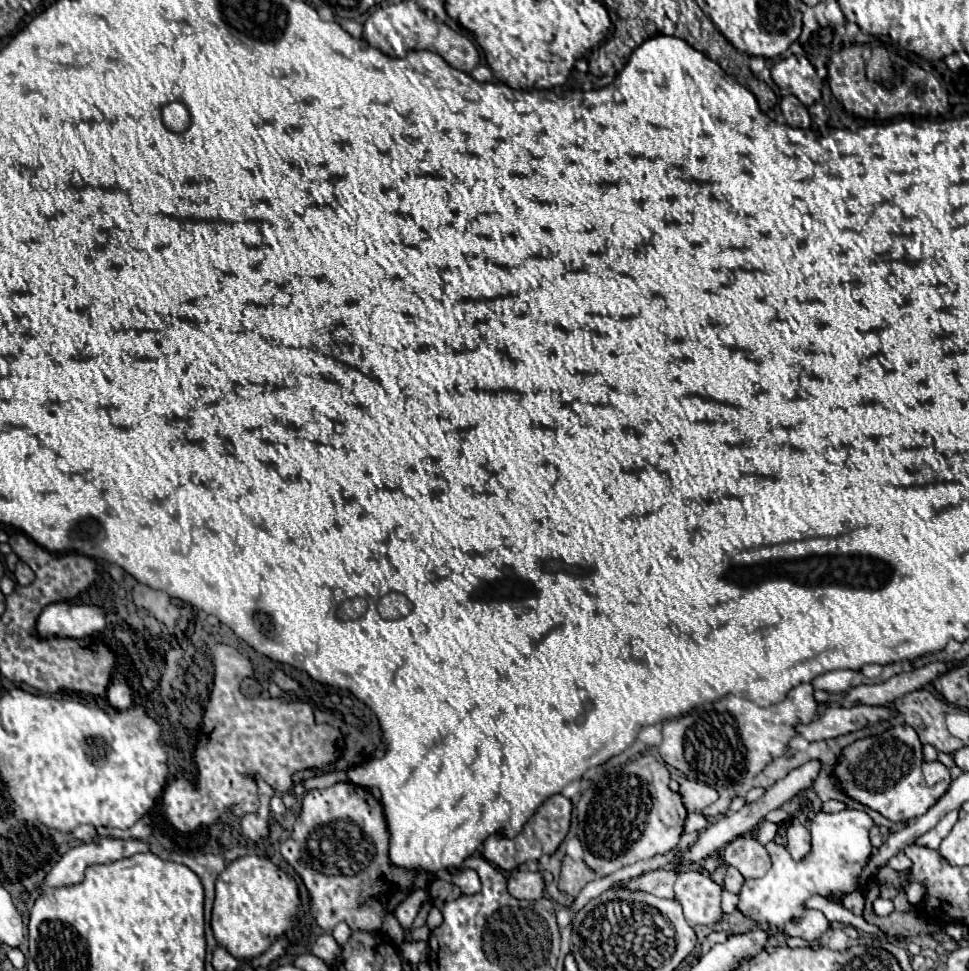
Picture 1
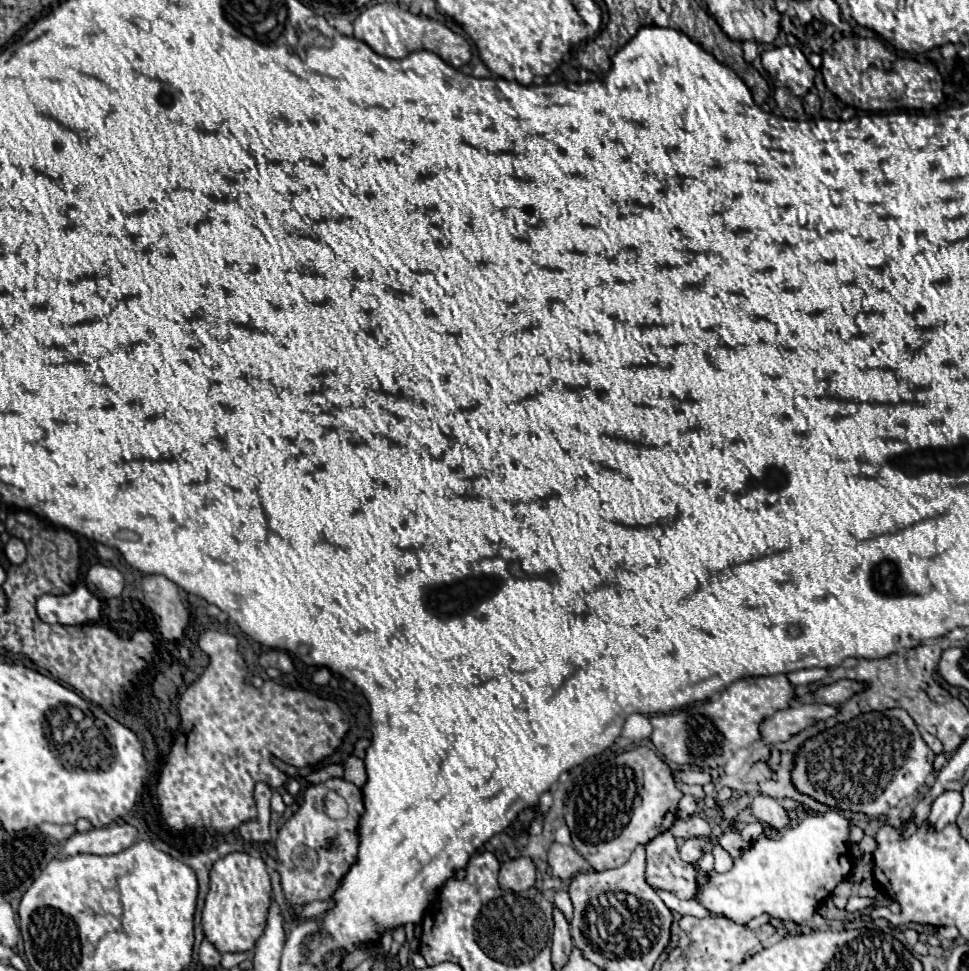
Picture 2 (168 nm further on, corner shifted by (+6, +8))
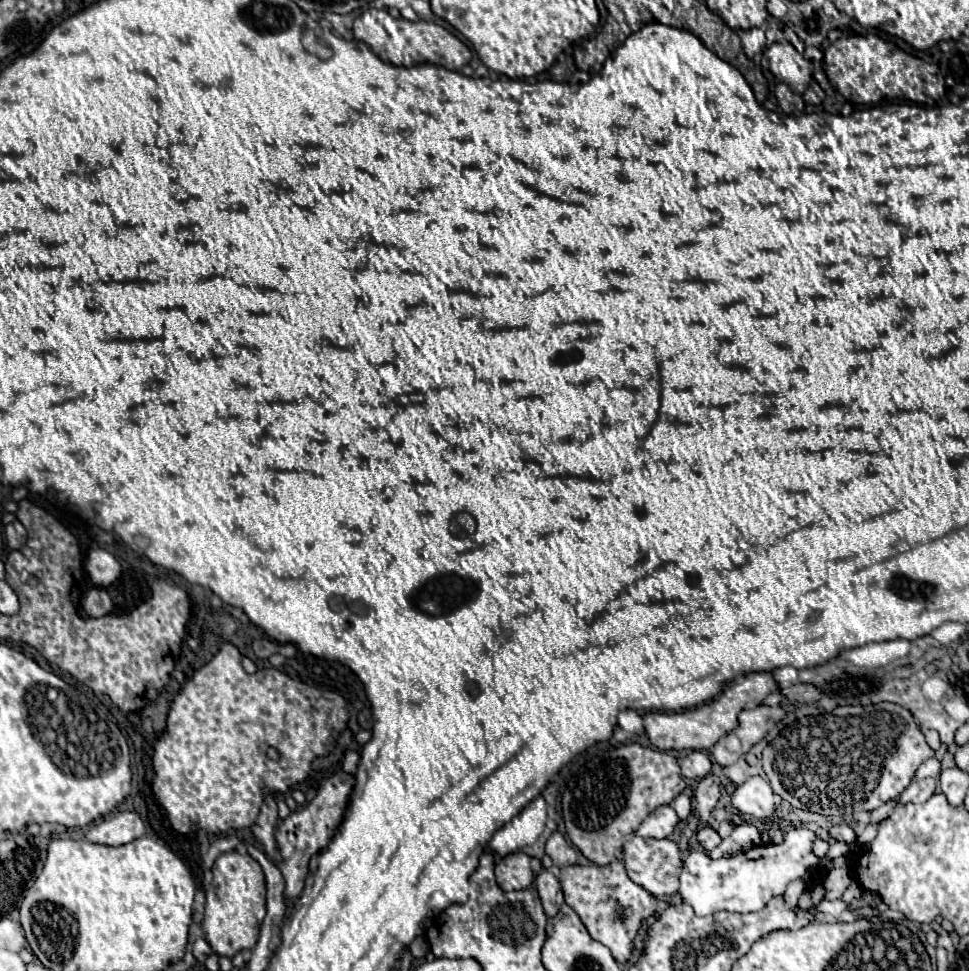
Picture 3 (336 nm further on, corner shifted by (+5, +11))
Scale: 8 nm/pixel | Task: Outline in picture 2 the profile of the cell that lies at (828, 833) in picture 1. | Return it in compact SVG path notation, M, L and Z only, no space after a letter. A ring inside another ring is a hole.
M828 810L824 814L808 814L796 828L784 830L778 840L760 836L756 844L734 862L730 872L710 872L708 882L700 886L696 900L710 912L724 914L738 924L746 924L760 914L808 922L836 884L846 880L852 872L852 856L848 852L850 826L846 816Z

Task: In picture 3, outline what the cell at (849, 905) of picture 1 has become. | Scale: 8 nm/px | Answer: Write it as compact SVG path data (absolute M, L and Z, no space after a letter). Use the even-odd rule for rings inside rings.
M839 867L839 869L831 869L825 877L825 899L829 901L835 901L835 899L841 899L841 895L845 893L845 889L849 887L851 883L851 871L849 867Z

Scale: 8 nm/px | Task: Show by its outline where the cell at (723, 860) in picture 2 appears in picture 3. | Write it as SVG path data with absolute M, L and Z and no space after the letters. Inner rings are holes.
M705 825L705 827L699 827L697 833L695 833L699 845L705 849L705 851L711 851L713 847L717 847L721 843L721 837L717 835L717 831L711 827L711 825Z

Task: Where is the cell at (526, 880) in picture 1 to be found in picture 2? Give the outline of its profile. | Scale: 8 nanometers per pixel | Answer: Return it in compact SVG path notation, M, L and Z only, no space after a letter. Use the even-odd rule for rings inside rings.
M518 856L518 858L502 864L498 882L500 882L500 888L504 888L504 890L522 892L522 890L528 890L534 886L534 876L536 876L534 862L526 856Z

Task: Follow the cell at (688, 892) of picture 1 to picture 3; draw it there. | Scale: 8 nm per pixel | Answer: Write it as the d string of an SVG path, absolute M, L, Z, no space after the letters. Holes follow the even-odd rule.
M633 831L631 837L623 845L623 851L625 851L625 857L623 857L625 869L637 885L643 885L655 897L673 895L679 891L677 877L681 873L683 859L681 859L681 851L675 841L671 841L671 839L643 839Z

